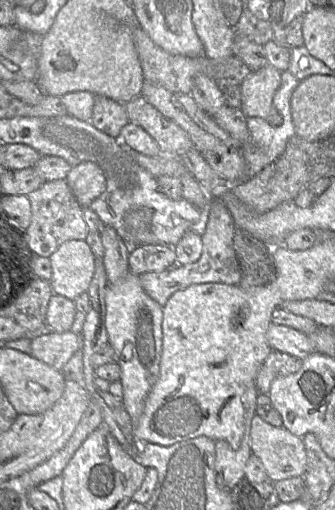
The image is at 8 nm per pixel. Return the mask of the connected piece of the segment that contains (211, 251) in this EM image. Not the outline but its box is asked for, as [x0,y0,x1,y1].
[139,197,241,307]

